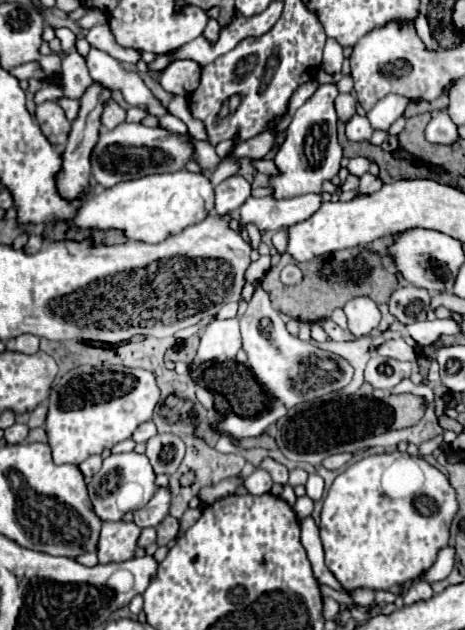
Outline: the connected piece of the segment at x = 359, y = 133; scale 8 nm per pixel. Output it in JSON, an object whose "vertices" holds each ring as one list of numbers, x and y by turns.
{"vertices":[[355,115,349,123,347,123,347,139,349,141,369,141,373,135,373,129,367,121,367,117]]}

